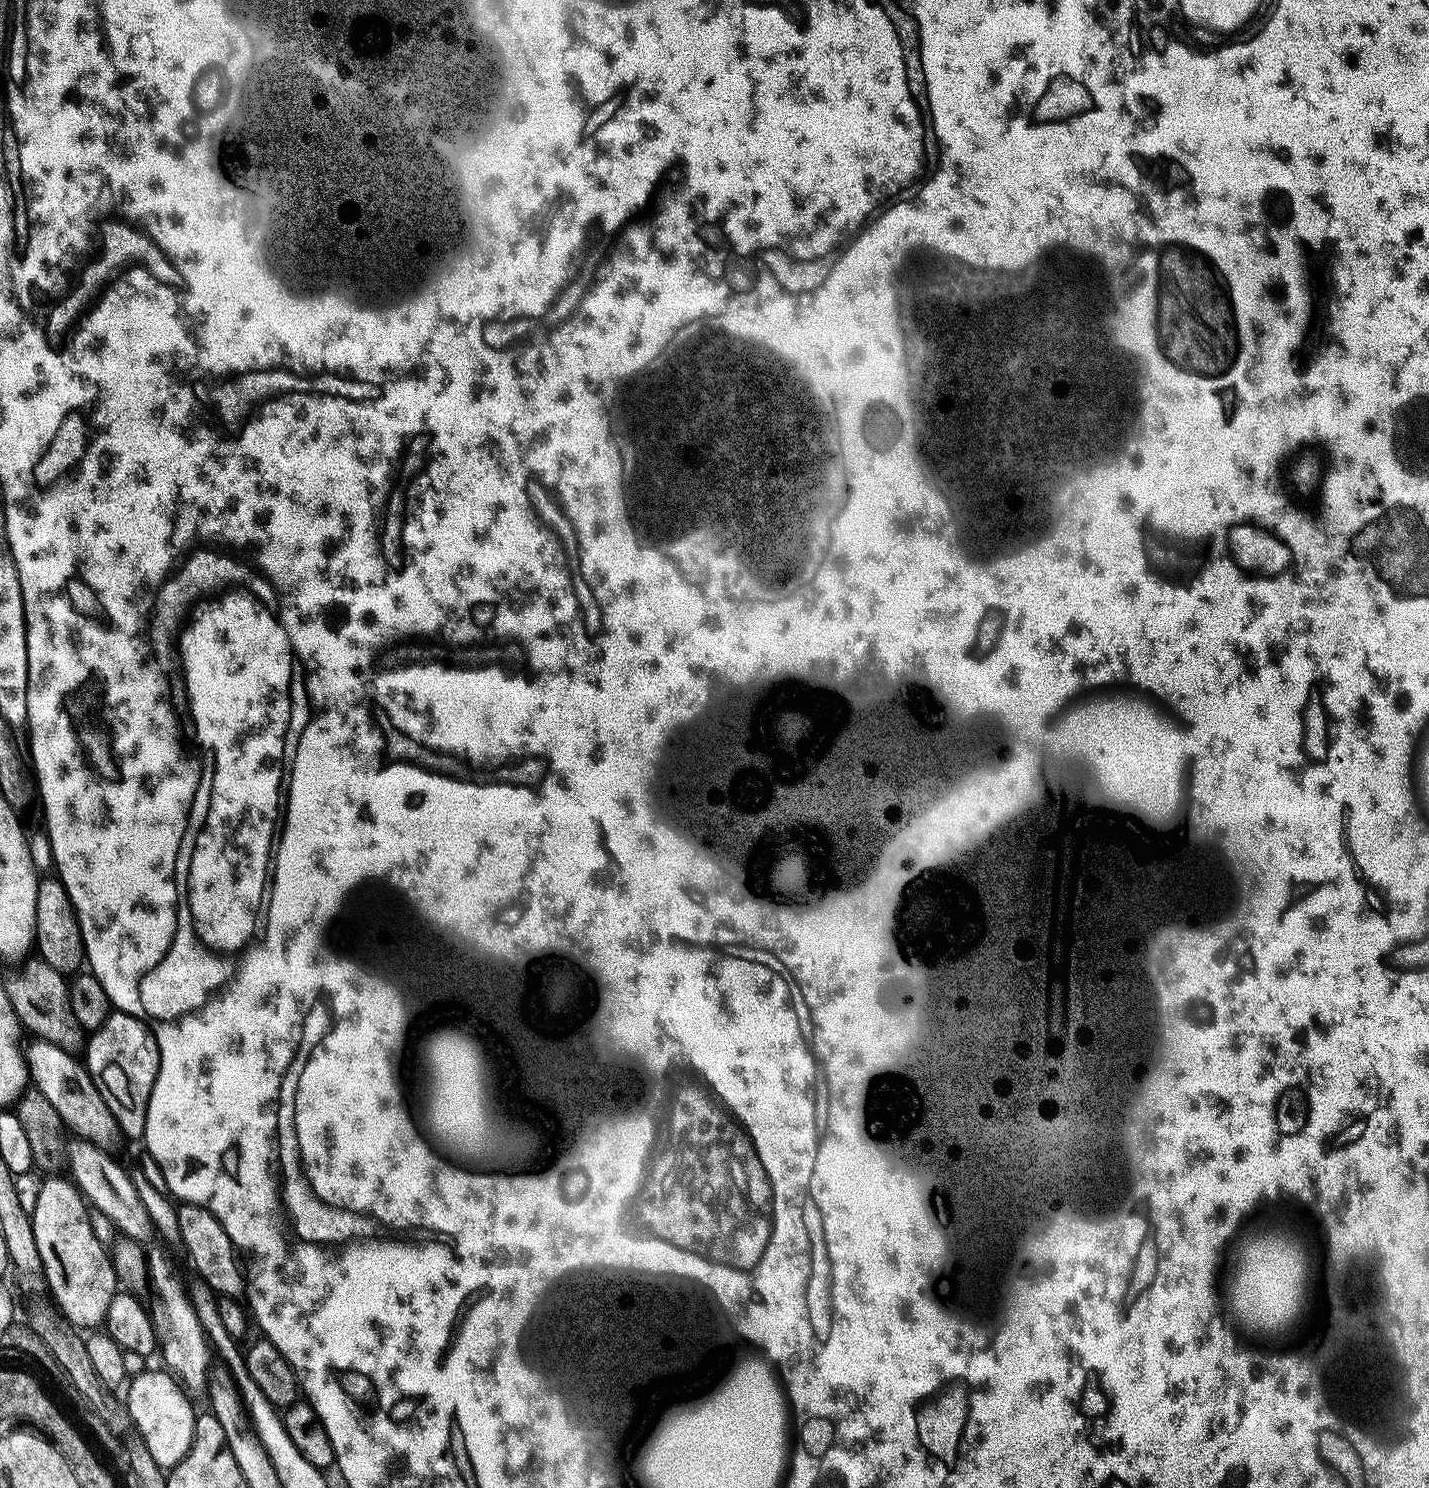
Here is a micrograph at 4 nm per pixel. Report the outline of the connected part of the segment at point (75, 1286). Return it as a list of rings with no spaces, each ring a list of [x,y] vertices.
[[[60,1174],[49,1175],[52,1176],[49,1180],[41,1179],[38,1190],[38,1206],[34,1206],[34,1210],[30,1213],[34,1226],[34,1242],[38,1242],[38,1254],[42,1258],[44,1267],[43,1277],[46,1281],[47,1291],[58,1312],[61,1312],[76,1328],[96,1330],[103,1325],[106,1310],[110,1310],[110,1298],[114,1298],[114,1294],[118,1290],[115,1266],[112,1264],[109,1249],[98,1242],[94,1236],[94,1229],[88,1217],[89,1205],[81,1196],[79,1188],[71,1179],[63,1180],[62,1177],[56,1175]]]

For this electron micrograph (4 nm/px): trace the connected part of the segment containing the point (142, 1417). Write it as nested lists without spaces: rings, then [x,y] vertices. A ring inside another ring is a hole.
[[[145,1370],[142,1374],[131,1377],[126,1388],[127,1392],[127,1419],[136,1423],[135,1431],[144,1440],[154,1462],[163,1470],[175,1468],[190,1450],[194,1422],[198,1415],[197,1409],[192,1409],[192,1404],[188,1401],[186,1396],[188,1394],[181,1388],[176,1378],[164,1370],[161,1372]]]

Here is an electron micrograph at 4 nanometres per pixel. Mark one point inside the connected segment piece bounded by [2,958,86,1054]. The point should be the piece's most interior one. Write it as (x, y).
(39, 994)

